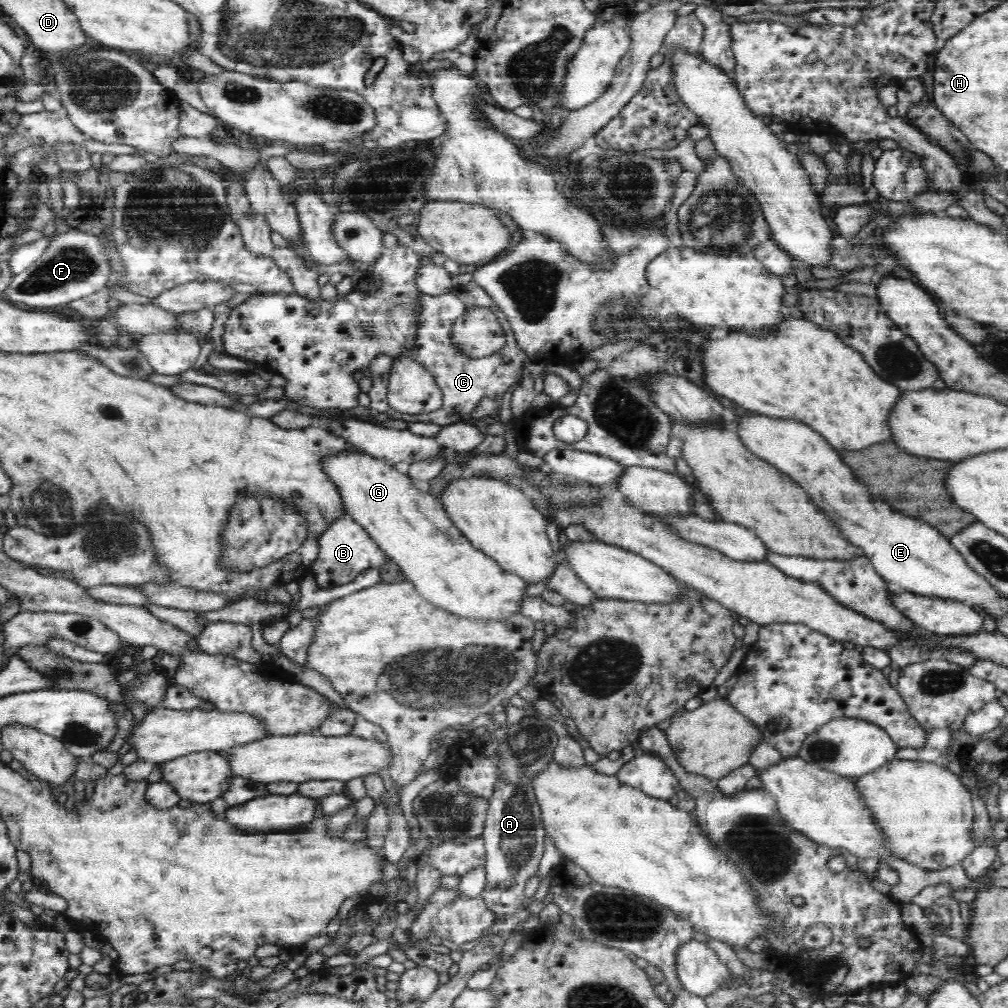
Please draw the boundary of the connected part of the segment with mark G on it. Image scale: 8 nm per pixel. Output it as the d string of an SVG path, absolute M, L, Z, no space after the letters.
M354 455L334 457L328 464L328 473L342 490L348 514L365 527L387 552L393 567L400 569L430 604L438 604L438 608L456 616L484 623L512 620L522 613L528 600L528 583L518 575L505 571L489 554L474 546L450 518L442 499L416 488L407 473L384 463L382 459Z

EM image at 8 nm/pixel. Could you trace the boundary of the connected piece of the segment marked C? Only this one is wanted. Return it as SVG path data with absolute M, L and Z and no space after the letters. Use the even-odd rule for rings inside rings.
M472 281L466 286L463 286L463 287L458 286L456 288L448 289L447 292L444 292L444 294L428 294L426 292L418 292L418 294L414 294L413 297L409 298L409 301L407 302L407 306L409 306L409 308L410 308L411 316L414 317L414 335L412 335L411 342L406 344L406 346L403 346L403 350L400 351L398 355L394 356L394 358L392 358L392 365L391 365L391 369L390 369L389 373L375 374L375 373L370 372L372 386L371 386L370 390L368 390L368 393L367 393L371 400L370 405L369 405L370 410L373 410L374 412L376 412L376 414L380 413L380 412L386 413L386 412L388 412L388 410L390 410L390 405L389 405L389 402L387 401L387 392L388 392L388 383L390 380L390 373L391 373L393 366L396 365L398 361L402 361L402 360L410 360L410 361L414 361L414 362L418 363L418 365L422 365L422 367L424 367L424 369L426 369L426 371L428 371L428 373L430 373L435 378L435 381L438 383L438 386L442 389L442 392L443 392L442 406L438 410L424 414L424 416L422 416L422 422L431 422L431 423L439 424L442 426L454 424L454 423L470 423L470 410L472 410L472 408L474 408L474 406L476 406L476 404L478 404L478 402L480 402L480 398L484 398L484 396L496 396L496 394L504 394L506 392L506 390L508 390L508 388L510 388L510 386L519 384L519 382L522 378L522 373L524 371L523 365L524 365L525 355L522 354L521 351L518 349L517 343L515 342L515 339L513 338L512 334L510 334L507 331L507 325L505 322L506 315L502 312L502 310L497 309L497 306L494 304L494 301L491 300L490 296L488 296L488 294L486 294L486 291L484 291L484 289L482 289L482 287L478 287ZM476 308L488 309L492 312L497 313L498 318L506 331L506 334L505 334L506 335L506 338L505 338L506 345L499 352L496 352L495 354L492 354L492 355L484 357L484 358L477 358L476 360L474 360L474 359L470 359L470 358L466 357L464 354L461 354L455 348L455 345L452 343L452 338L450 335L450 328L452 328L452 324L453 324L454 320L456 320L456 318L458 318L458 316L465 314L465 312L468 309L476 309Z

